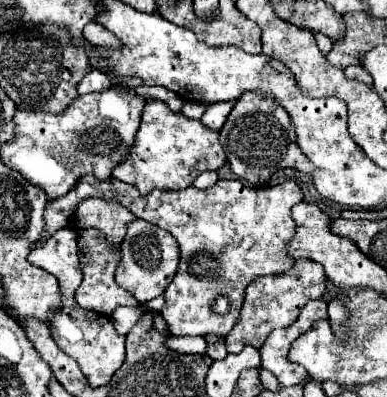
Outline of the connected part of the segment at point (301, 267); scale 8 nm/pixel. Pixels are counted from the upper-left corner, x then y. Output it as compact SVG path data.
M297 259L295 267L281 277L279 275L267 275L267 277L255 279L247 287L239 323L233 327L229 337L225 337L227 351L229 353L241 353L241 349L245 345L253 345L259 349L273 329L289 327L291 323L295 323L295 319L299 317L299 311L303 309L303 305L307 301L321 299L321 295L325 293L325 283L327 283L327 277L325 277L321 263L315 263L311 259Z

